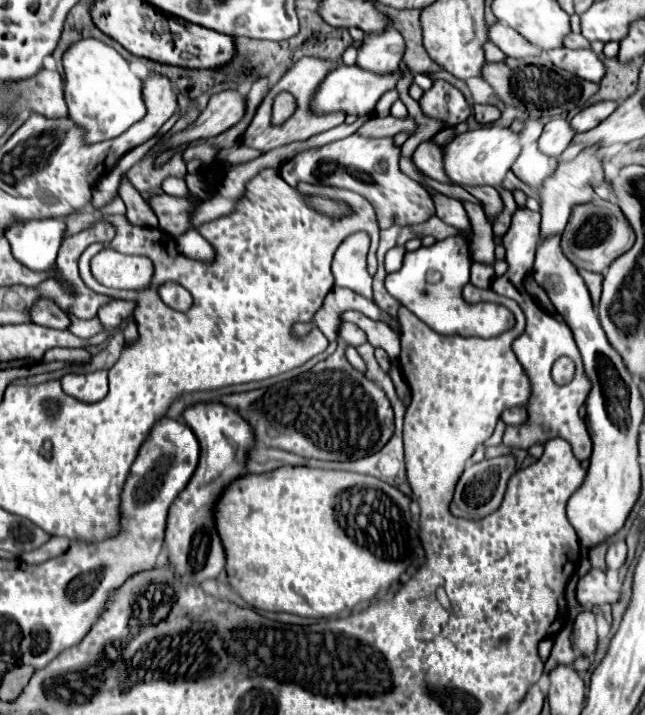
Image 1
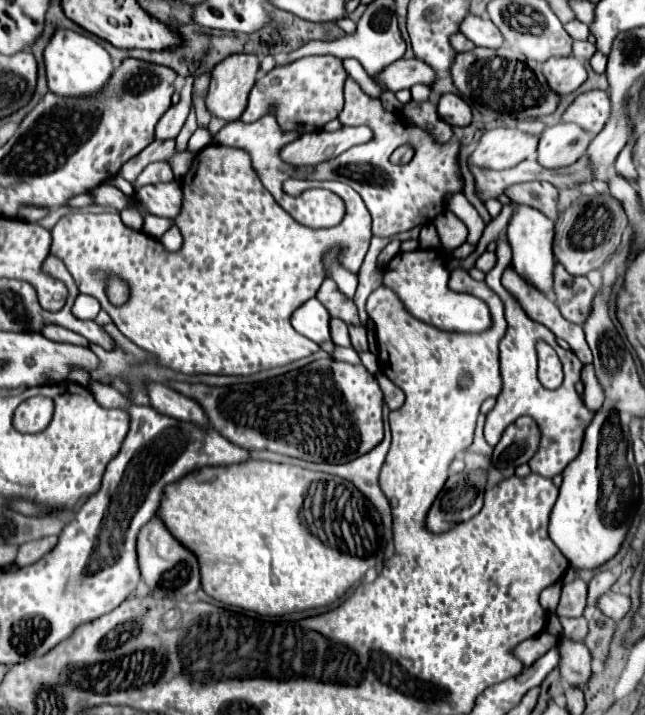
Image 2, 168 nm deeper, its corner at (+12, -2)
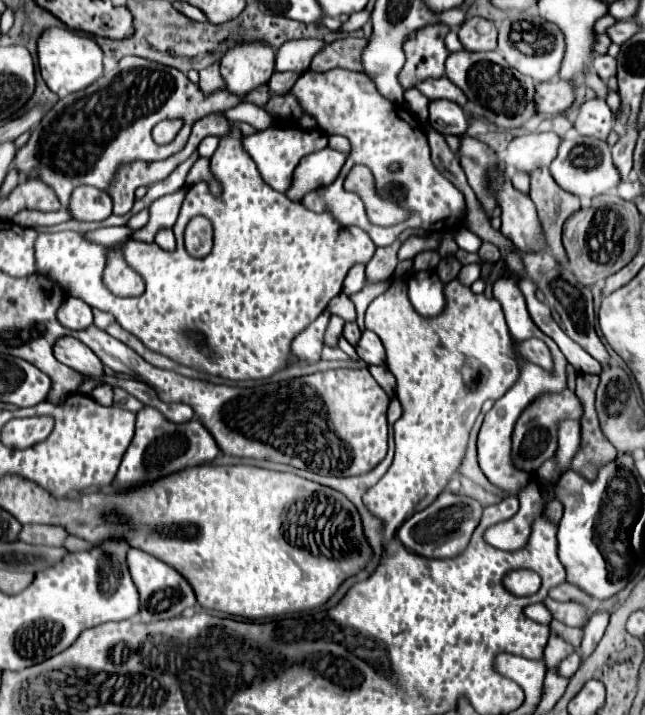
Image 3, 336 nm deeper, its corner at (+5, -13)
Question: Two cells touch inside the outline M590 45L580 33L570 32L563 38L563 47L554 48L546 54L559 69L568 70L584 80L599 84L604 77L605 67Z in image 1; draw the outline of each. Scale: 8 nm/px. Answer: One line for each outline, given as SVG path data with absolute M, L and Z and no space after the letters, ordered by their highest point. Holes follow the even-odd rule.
M570 32L568 36L563 38L563 46L568 49L580 49L580 48L590 48L590 43L586 38L581 36L581 34L575 34Z
M563 46L546 54L556 67L568 70L584 80L599 84L604 77L605 67L591 48L568 49Z

